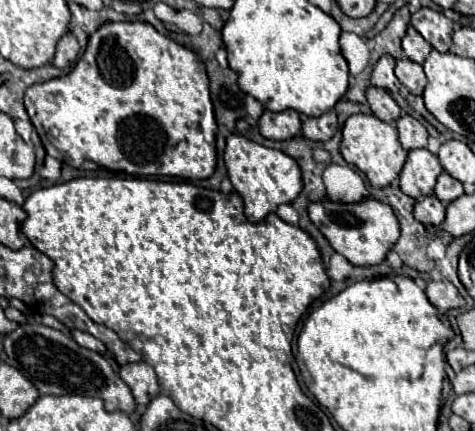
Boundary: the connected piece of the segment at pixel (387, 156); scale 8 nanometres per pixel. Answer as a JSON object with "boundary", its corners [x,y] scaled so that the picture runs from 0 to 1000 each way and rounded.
{"boundary":[[[739,267],[726,281],[718,360],[735,383],[747,383],[756,397],[764,397],[785,434],[815,434],[827,415],[836,415],[857,369],[857,350],[840,332],[836,295],[794,276],[789,267]]]}

